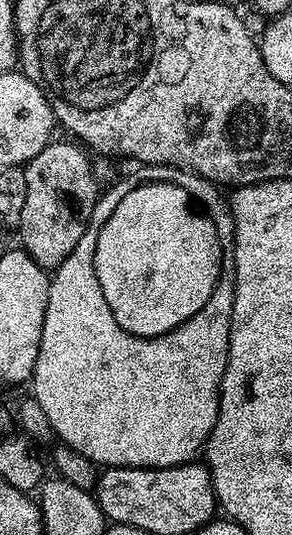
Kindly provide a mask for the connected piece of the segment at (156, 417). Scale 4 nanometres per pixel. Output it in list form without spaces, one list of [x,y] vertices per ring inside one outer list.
[[[103,191],[99,195],[96,206],[90,215],[90,225],[84,230],[84,238],[80,238],[76,250],[72,250],[72,254],[68,254],[68,258],[64,258],[61,266],[53,269],[50,276],[48,310],[44,310],[44,330],[40,334],[40,350],[32,377],[32,385],[34,384],[32,398],[40,406],[40,410],[44,410],[44,414],[48,414],[48,422],[52,426],[55,437],[103,469],[171,468],[172,466],[189,464],[197,457],[194,456],[197,452],[199,455],[205,449],[206,440],[212,434],[212,426],[216,426],[218,396],[222,392],[222,379],[230,353],[230,319],[234,305],[234,272],[222,272],[222,284],[218,284],[218,292],[214,292],[214,296],[210,296],[210,304],[206,304],[206,308],[200,308],[196,314],[192,314],[192,318],[188,318],[188,322],[176,326],[176,330],[159,336],[128,334],[128,330],[124,330],[124,326],[120,326],[120,322],[116,322],[116,318],[112,318],[112,310],[108,310],[108,298],[104,298],[104,294],[100,290],[100,278],[96,278],[96,266],[94,265],[94,251],[96,250],[96,242],[100,239],[101,227],[104,226],[104,222],[108,222],[115,203],[115,193],[113,195]]]

